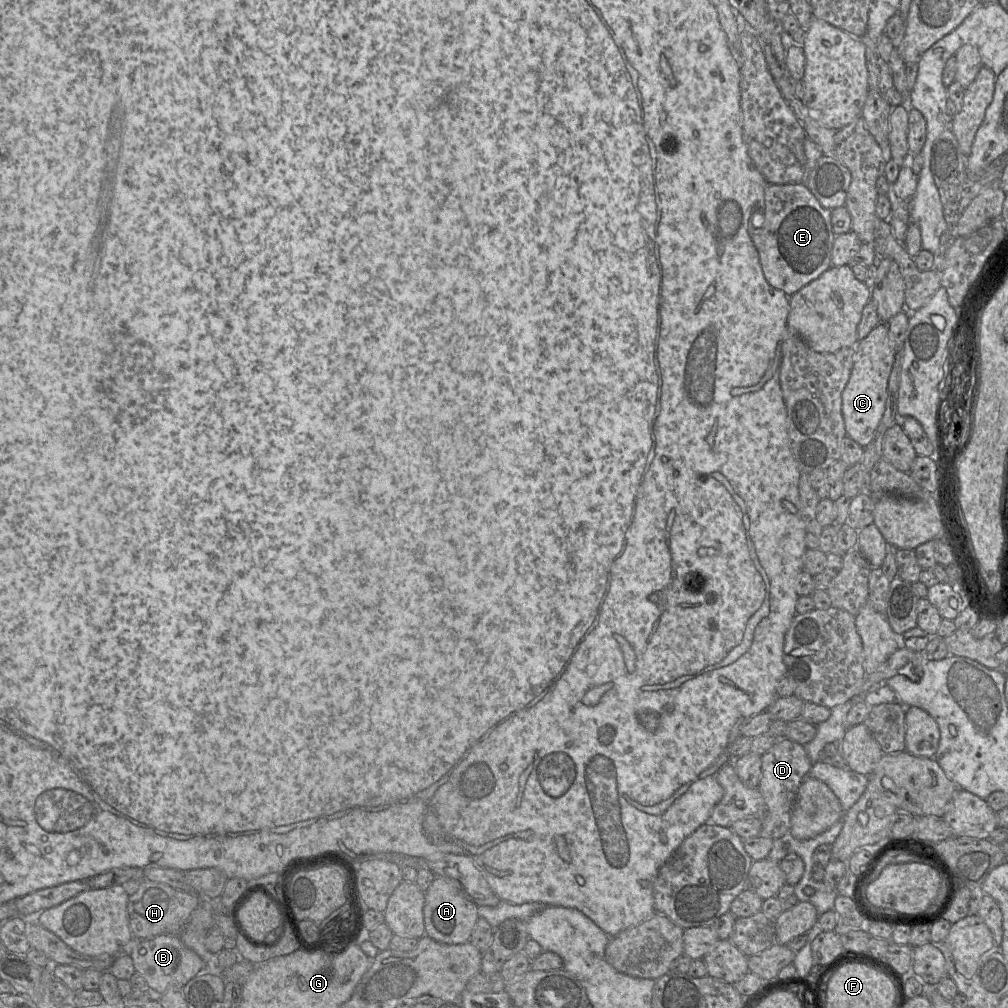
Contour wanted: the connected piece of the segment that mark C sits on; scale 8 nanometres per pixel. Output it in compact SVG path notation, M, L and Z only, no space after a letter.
M887 323L877 325L854 347L853 368L842 392L842 415L846 435L862 447L874 438L884 414L888 381L895 360L895 344L889 339Z

